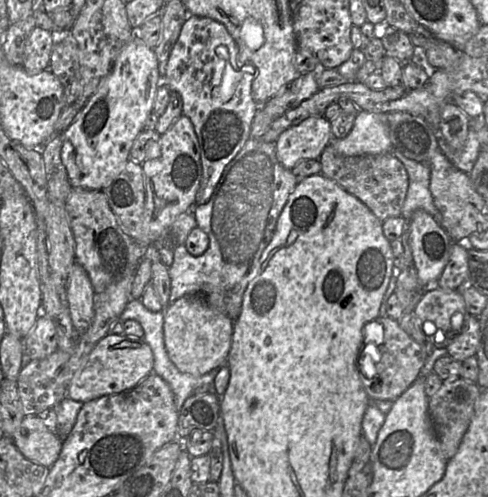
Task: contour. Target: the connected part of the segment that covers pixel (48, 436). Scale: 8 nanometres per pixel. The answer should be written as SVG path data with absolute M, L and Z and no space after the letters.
M25 416L21 428L12 436L12 439L27 459L46 468L50 468L57 461L63 448L63 440L47 426L47 422L38 416Z

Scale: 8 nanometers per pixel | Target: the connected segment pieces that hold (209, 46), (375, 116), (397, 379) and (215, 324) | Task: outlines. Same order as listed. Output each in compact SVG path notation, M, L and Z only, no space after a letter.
M188 16L170 53L164 83L171 91L180 95L182 113L190 119L198 139L202 176L195 205L208 202L225 167L243 148L250 136L251 124L258 110L258 105L251 95L255 75L254 65L241 59L237 44L222 23L211 18Z
M359 110L350 133L342 139L331 140L334 149L344 156L377 155L382 153L392 154L392 143L390 139L390 127L388 113L373 113Z
M378 316L367 323L363 329L363 343L356 360L356 368L361 379L361 372L367 378L374 378L374 383L363 378L363 386L371 401L395 401L419 377L428 354L399 325L397 320Z
M186 295L164 309L163 335L167 354L184 373L200 377L227 365L234 322L227 315L209 306L202 295Z

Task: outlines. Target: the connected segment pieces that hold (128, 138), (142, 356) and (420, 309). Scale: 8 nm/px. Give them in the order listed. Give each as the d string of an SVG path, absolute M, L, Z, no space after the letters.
M134 36L74 121L61 133L61 160L72 187L102 190L125 168L132 144L152 112L160 82L154 49Z
M108 333L97 342L84 367L72 378L67 389L67 397L86 403L101 396L129 391L153 373L153 366L152 350L143 338Z
M431 285L425 287L421 300L414 309L418 324L434 348L446 348L462 330L467 313L464 298L459 290L445 290Z

